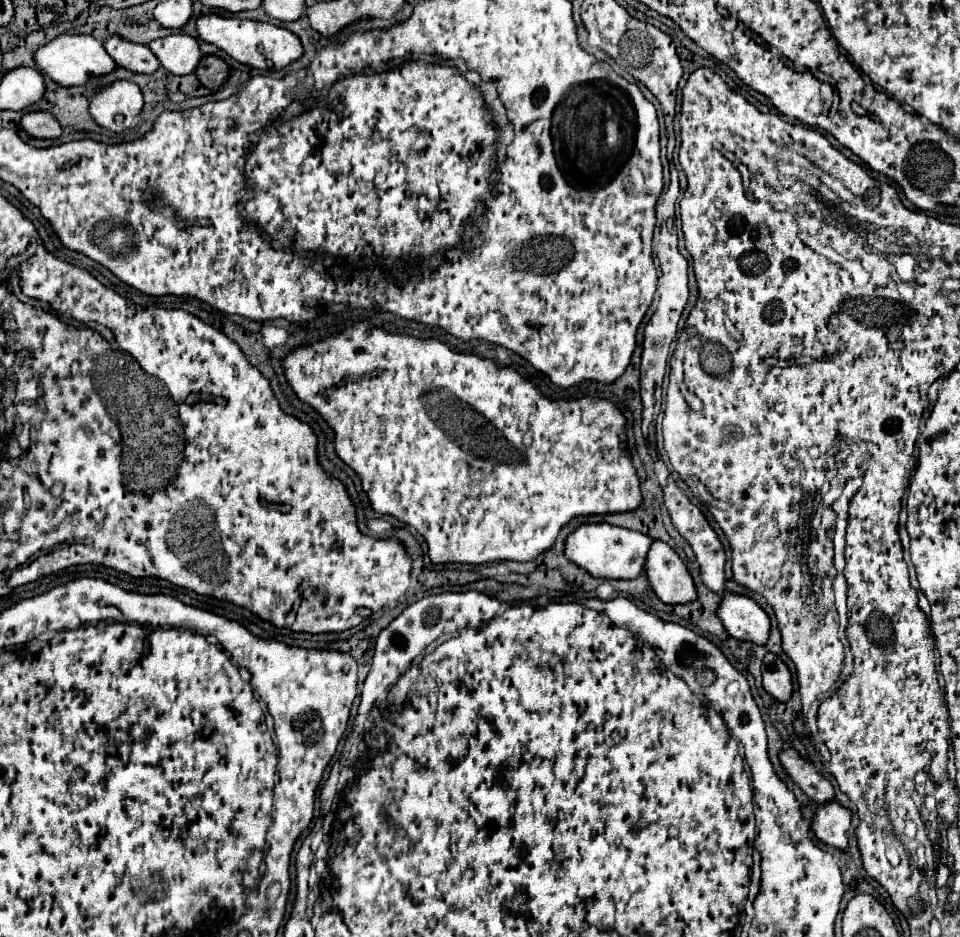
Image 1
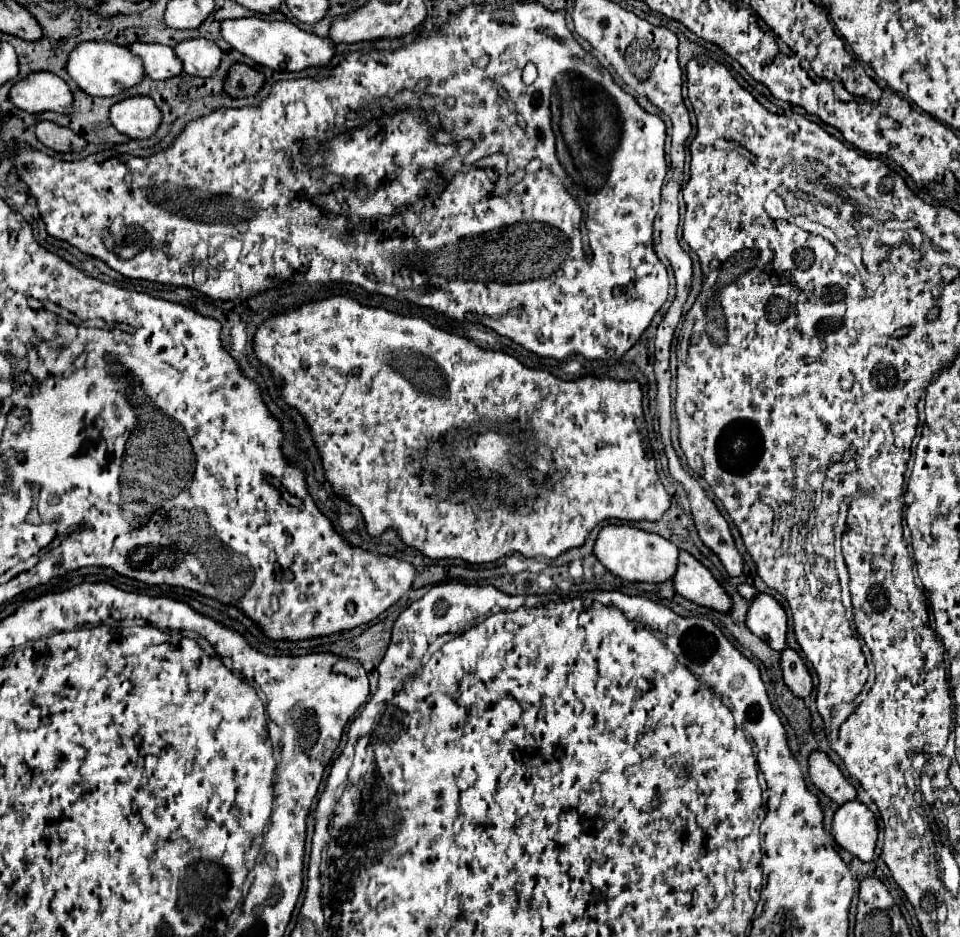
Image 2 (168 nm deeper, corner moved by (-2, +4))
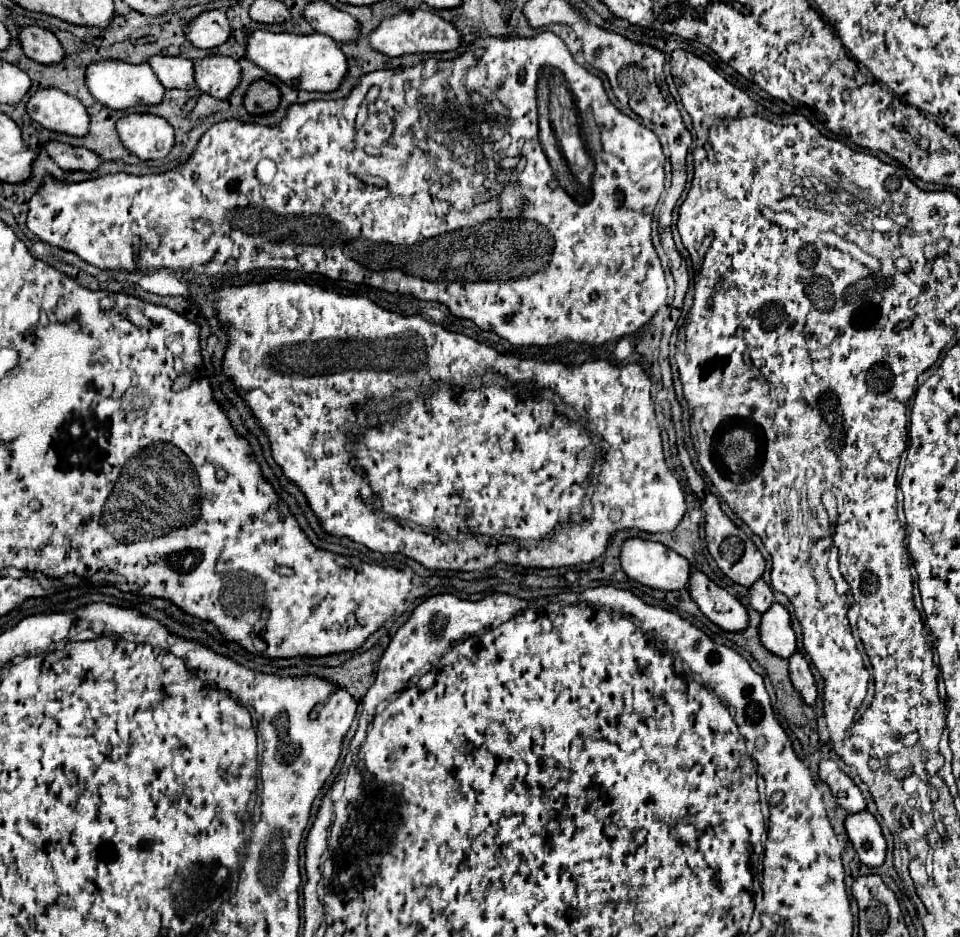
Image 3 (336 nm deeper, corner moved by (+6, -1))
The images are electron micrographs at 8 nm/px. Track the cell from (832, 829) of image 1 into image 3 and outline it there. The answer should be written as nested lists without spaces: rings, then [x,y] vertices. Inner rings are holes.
[[[863,810],[863,812],[855,812],[855,814],[847,816],[845,832],[847,832],[861,864],[871,866],[871,868],[883,864],[887,844],[885,844],[885,838],[883,838],[881,828],[879,828],[877,820],[873,818],[873,814]]]

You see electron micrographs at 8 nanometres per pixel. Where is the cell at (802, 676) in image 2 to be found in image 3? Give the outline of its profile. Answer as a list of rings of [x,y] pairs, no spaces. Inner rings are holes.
[[[795,652],[789,658],[789,678],[791,678],[791,684],[797,688],[797,692],[801,694],[803,702],[813,704],[817,698],[815,680],[813,680],[813,674],[809,670],[809,664],[805,662],[805,658],[799,652]]]

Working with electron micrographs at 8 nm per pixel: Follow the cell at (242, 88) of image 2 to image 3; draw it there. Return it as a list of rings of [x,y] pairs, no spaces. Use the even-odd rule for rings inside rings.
[[[255,80],[243,96],[243,106],[249,114],[275,110],[279,104],[279,88],[267,80]]]

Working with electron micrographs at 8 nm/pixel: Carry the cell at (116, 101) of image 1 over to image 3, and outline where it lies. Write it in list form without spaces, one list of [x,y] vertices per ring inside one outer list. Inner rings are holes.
[[[127,114],[115,126],[121,144],[141,160],[167,156],[175,142],[173,126],[155,114]]]

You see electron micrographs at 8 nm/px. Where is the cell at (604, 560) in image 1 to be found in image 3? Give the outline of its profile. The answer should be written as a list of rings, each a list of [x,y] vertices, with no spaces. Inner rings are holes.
[[[627,538],[621,544],[619,550],[619,564],[621,570],[635,582],[645,584],[655,590],[683,590],[687,588],[687,576],[689,576],[689,562],[679,556],[675,550],[663,546],[661,542],[649,542],[643,538]]]

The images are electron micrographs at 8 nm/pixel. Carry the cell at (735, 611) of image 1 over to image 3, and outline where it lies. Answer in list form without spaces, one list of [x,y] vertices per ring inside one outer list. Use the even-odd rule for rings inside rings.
[[[773,602],[771,608],[761,614],[759,640],[779,658],[789,658],[795,652],[795,632],[789,624],[789,612],[781,604]]]

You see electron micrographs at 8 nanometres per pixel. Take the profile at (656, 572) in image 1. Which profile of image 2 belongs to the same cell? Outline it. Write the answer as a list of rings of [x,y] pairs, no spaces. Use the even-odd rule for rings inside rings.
[[[681,551],[679,555],[679,567],[673,577],[673,583],[679,595],[697,605],[715,609],[719,613],[727,613],[733,607],[733,599],[717,583],[711,571],[687,551]]]

